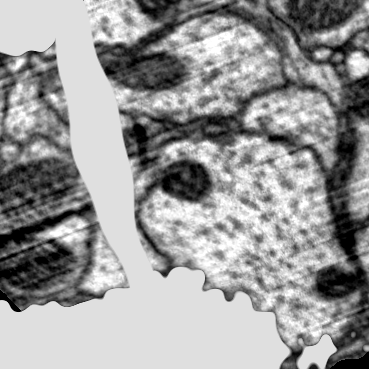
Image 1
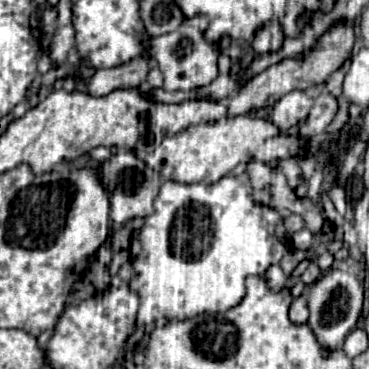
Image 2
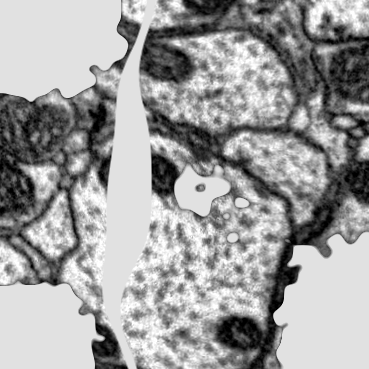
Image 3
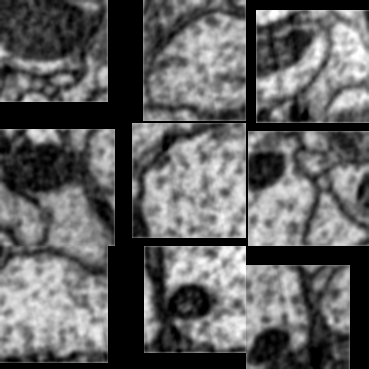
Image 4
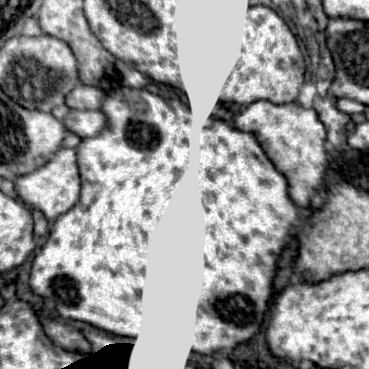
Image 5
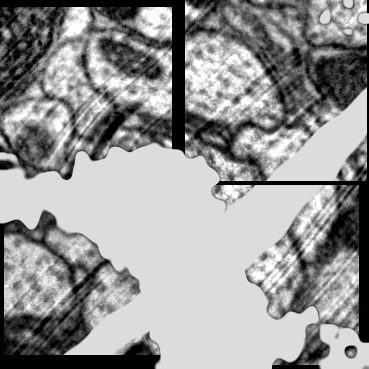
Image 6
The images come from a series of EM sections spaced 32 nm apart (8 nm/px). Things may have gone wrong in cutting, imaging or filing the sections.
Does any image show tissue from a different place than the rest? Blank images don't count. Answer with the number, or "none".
2

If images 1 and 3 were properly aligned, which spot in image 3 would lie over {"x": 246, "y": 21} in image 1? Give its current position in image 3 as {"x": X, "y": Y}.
{"x": 282, "y": 57}

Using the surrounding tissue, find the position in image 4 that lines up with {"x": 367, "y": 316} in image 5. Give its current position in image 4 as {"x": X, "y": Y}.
{"x": 30, "y": 300}

